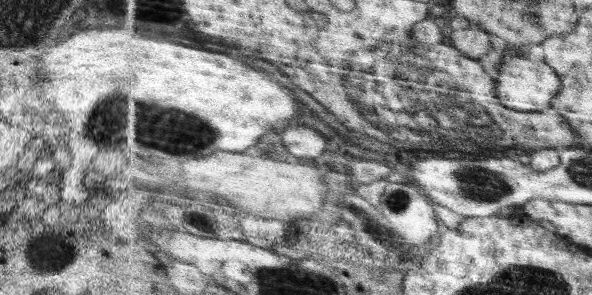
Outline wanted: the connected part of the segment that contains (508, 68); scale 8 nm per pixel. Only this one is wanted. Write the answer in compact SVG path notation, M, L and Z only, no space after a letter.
M517 54L502 59L500 73L496 80L498 96L508 108L523 112L539 112L552 108L560 91L563 90L563 81L560 73L546 60L530 60L528 56Z

